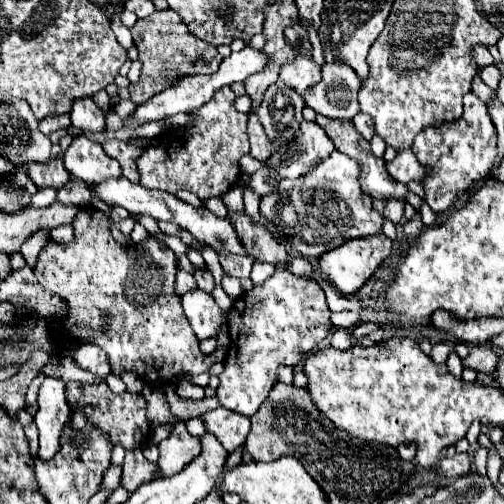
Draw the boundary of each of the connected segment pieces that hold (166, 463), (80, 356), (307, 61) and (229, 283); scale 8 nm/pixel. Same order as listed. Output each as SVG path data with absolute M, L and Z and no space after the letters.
M178 422L174 426L172 434L158 444L158 450L160 450L158 466L164 476L170 476L170 474L182 470L188 462L192 462L200 454L202 440L192 436L186 430L184 422Z
M80 344L74 352L74 362L82 368L92 372L98 378L106 378L110 374L110 364L106 354L102 354L102 350L98 350L98 346L92 344Z
M298 54L292 64L282 66L282 70L280 70L280 80L302 96L306 94L308 88L318 84L320 78L322 78L320 68L306 54Z
M228 274L222 276L222 288L224 288L224 292L226 292L230 298L238 298L238 296L242 294L242 290L240 290L240 280L234 278L234 276L228 276Z

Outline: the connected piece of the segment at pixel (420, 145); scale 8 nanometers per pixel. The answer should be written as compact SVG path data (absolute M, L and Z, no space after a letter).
M474 94L464 96L464 114L446 126L428 126L414 138L412 152L418 162L426 166L428 174L422 180L424 200L438 214L444 212L456 198L468 192L474 184L484 180L490 174L490 166L498 158L498 134L490 116L486 114L486 104Z

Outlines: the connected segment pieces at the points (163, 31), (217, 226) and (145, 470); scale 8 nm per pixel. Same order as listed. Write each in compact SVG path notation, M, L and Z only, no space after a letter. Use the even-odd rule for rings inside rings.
M156 10L150 16L140 18L130 28L130 32L132 32L134 44L138 48L138 58L144 66L140 82L130 84L130 100L134 104L142 104L142 102L150 100L154 94L168 88L170 86L168 78L172 78L172 76L212 74L214 70L218 70L218 66L222 62L222 56L218 54L216 46L212 46L212 44L200 40L198 36L194 36L174 10L166 10L166 12ZM164 70L168 70L168 78L162 78Z
M120 176L116 180L106 180L102 184L94 186L98 198L102 198L104 202L108 202L110 206L122 206L126 208L130 214L148 214L156 220L164 220L164 222L174 222L182 228L186 228L188 232L194 234L196 240L206 242L208 246L212 246L216 252L224 250L224 252L234 252L234 254L246 254L244 248L238 242L236 230L230 226L230 222L226 218L218 218L214 212L210 212L208 208L194 208L182 200L178 200L174 194L162 192L162 190L148 190L140 184L130 182L128 178Z
M140 448L134 452L126 452L120 486L124 486L128 492L134 492L142 482L154 480L154 478L158 478L158 466L148 462L142 456Z

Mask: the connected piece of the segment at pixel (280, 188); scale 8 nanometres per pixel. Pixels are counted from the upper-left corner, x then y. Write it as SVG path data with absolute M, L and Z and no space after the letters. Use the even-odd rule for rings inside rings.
M334 150L322 162L318 162L306 176L300 176L294 180L282 178L278 182L278 186L272 188L270 194L262 196L260 214L266 222L274 222L274 226L278 226L278 232L284 238L290 238L290 244L294 244L294 250L304 258L318 258L324 252L342 246L342 242L346 242L346 240L378 234L378 232L382 232L382 222L384 222L382 214L378 214L372 208L372 198L368 194L364 194L358 186L358 164L352 158L346 158L338 150ZM280 208L290 208L290 220L280 218Z

